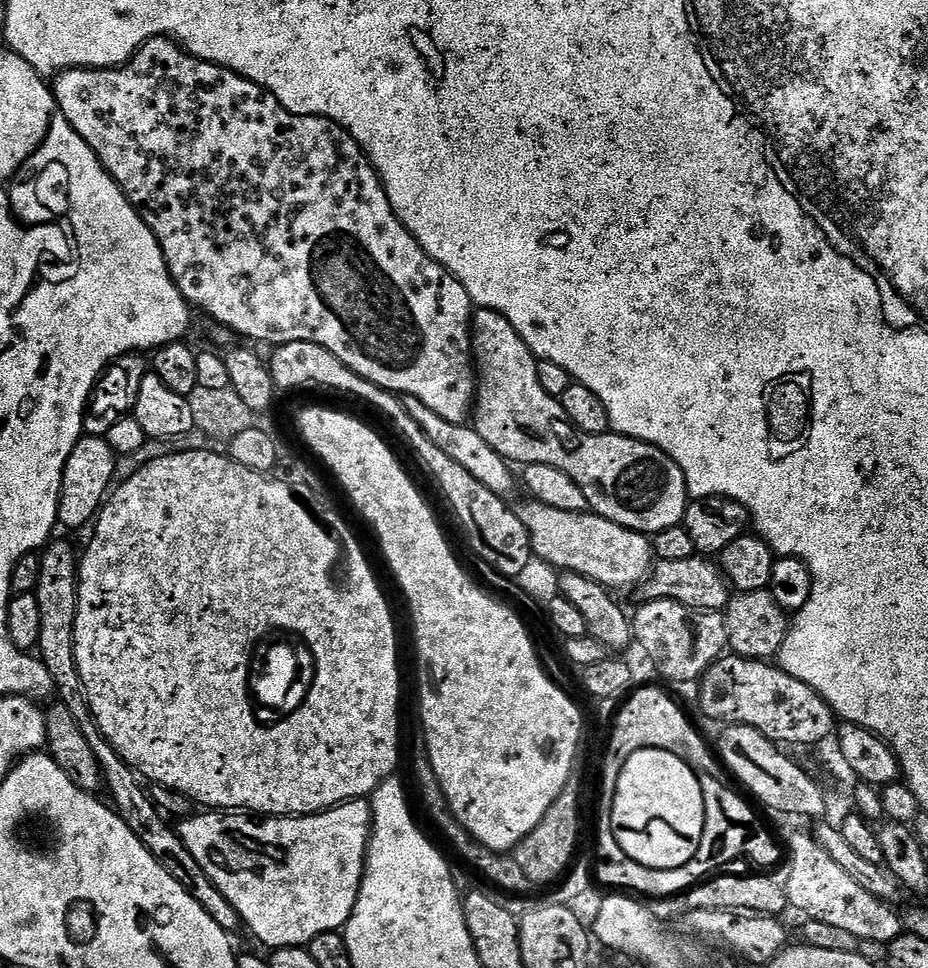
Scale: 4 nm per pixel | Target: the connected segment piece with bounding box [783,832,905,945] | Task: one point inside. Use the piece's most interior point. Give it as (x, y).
(816, 885)

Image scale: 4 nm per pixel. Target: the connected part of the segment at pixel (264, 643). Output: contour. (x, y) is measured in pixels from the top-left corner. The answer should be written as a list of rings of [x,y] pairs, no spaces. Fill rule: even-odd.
[[[283,625],[265,629],[248,644],[248,652],[244,652],[244,700],[248,700],[252,724],[271,731],[280,724],[287,724],[288,720],[303,716],[318,676],[319,657],[305,629],[284,628]]]

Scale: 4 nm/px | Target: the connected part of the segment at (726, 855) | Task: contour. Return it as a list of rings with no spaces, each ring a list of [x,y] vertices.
[[[712,774],[700,776],[702,798],[704,799],[704,829],[702,830],[702,842],[694,854],[694,858],[690,858],[690,862],[686,862],[686,866],[678,866],[674,870],[658,870],[640,864],[639,895],[641,897],[679,897],[688,889],[695,888],[698,882],[711,877],[717,870],[723,869],[720,868],[723,864],[728,864],[731,860],[738,859],[739,856],[740,859],[756,856],[756,852],[760,852],[760,848],[768,848],[770,828],[767,828],[756,817],[755,810],[751,808],[753,805],[747,799],[744,801],[734,789],[727,788],[716,779],[718,778]]]

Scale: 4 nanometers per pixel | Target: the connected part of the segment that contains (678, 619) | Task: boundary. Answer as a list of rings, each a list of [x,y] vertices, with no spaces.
[[[649,600],[632,616],[632,635],[648,660],[668,680],[676,684],[699,681],[704,671],[728,648],[728,627],[720,612],[703,612],[673,600]]]

